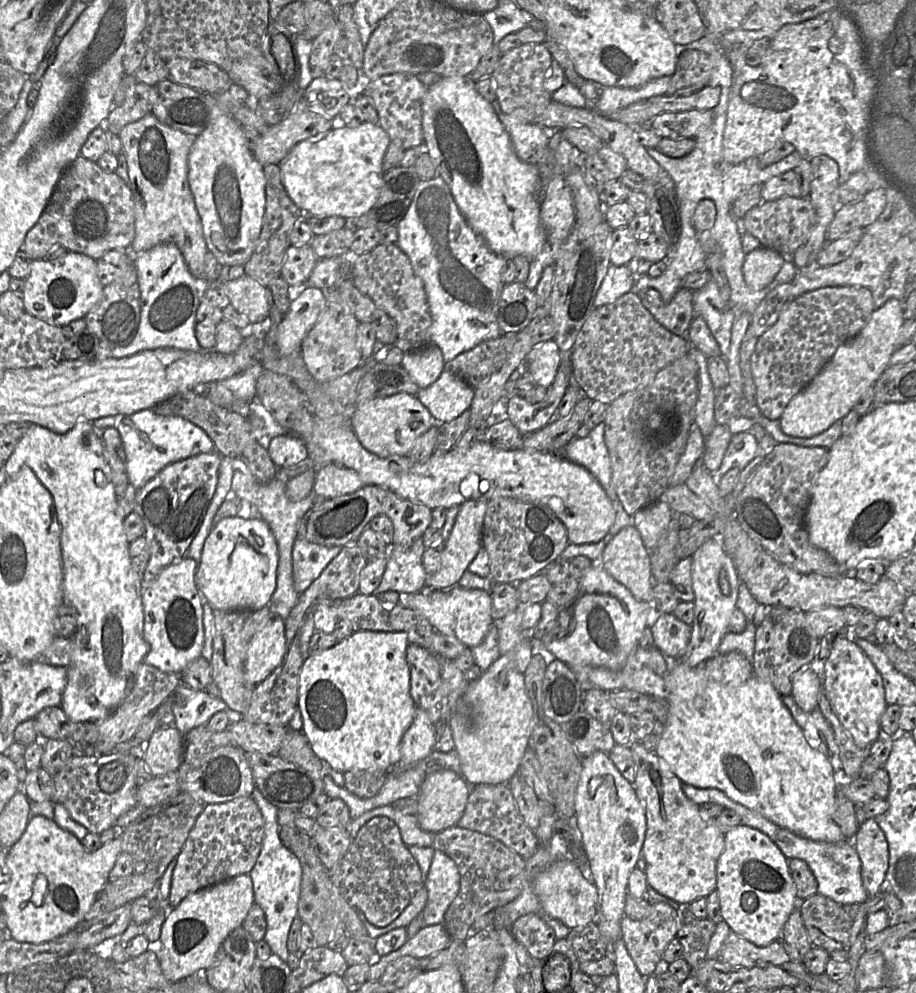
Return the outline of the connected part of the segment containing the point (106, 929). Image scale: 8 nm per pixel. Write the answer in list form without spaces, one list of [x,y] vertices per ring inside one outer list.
[[[125,903],[123,906],[111,910],[104,919],[79,933],[76,949],[91,950],[109,937],[122,935],[132,922],[130,903]]]

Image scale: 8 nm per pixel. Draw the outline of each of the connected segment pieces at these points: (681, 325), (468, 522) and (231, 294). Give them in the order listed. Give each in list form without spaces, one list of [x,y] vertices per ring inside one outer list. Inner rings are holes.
[[[681,287],[668,304],[660,307],[644,300],[647,310],[659,324],[670,332],[684,337],[687,335],[687,330],[694,316],[692,302],[693,291],[686,287]]]
[[[485,499],[468,501],[461,505],[458,518],[445,544],[441,566],[435,574],[429,575],[427,588],[430,590],[447,590],[458,585],[462,575],[467,571],[469,564],[482,547],[483,522],[488,503],[489,500]]]
[[[246,274],[238,279],[229,279],[222,283],[230,304],[240,314],[247,316],[251,324],[263,322],[268,318],[274,303],[267,286]]]

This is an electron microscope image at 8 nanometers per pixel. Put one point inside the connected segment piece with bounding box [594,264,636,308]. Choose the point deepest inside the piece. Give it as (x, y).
(618, 280)

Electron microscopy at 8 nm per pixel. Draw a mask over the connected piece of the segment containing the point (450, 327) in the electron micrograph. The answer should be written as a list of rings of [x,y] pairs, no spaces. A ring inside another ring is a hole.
[[[442,177],[419,181],[409,209],[397,224],[397,229],[396,245],[408,256],[414,272],[424,285],[431,315],[429,341],[441,349],[444,361],[449,362],[483,341],[501,336],[498,304],[505,285],[501,270],[507,259],[491,250],[466,221]]]

